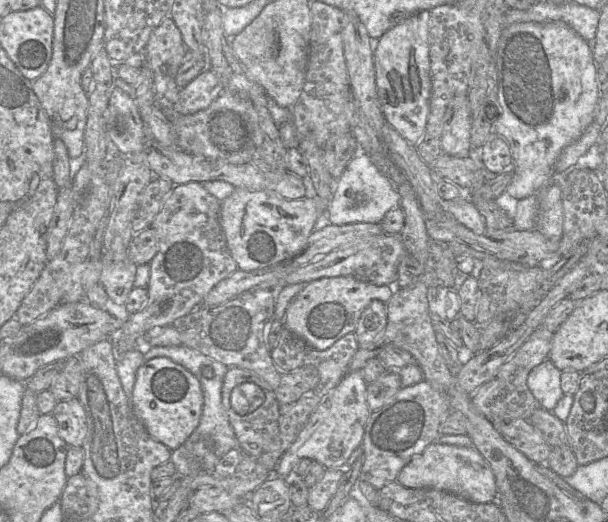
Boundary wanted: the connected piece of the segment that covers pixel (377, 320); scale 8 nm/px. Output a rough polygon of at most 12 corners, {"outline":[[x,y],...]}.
{"outline":[[372,300],[354,331],[368,347],[383,333],[386,303]]}

